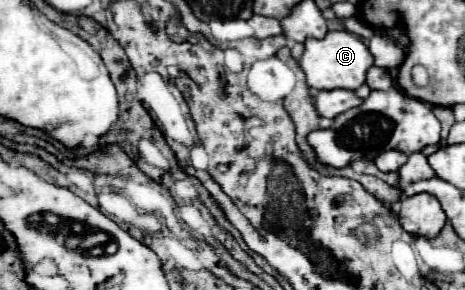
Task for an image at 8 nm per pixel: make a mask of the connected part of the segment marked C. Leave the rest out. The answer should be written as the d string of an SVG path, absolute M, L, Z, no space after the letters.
M329 31L323 39L307 39L305 51L299 59L299 67L307 77L307 85L313 91L331 89L359 89L365 83L365 73L373 65L373 57L367 45L349 31Z

